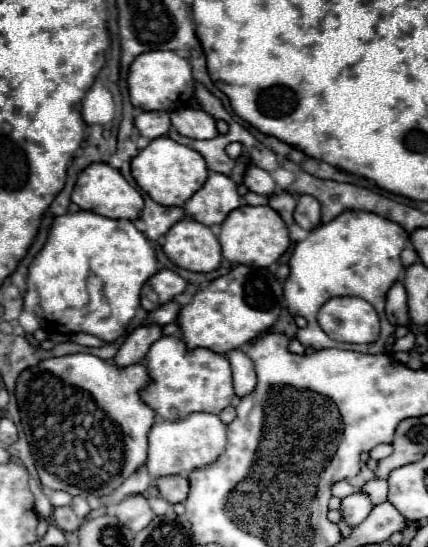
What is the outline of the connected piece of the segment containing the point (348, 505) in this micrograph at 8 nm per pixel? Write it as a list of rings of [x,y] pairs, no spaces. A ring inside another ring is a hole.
[[[355,492],[341,500],[341,514],[349,526],[361,524],[367,518],[367,514],[371,512],[371,508],[373,508],[373,504],[365,492]]]

